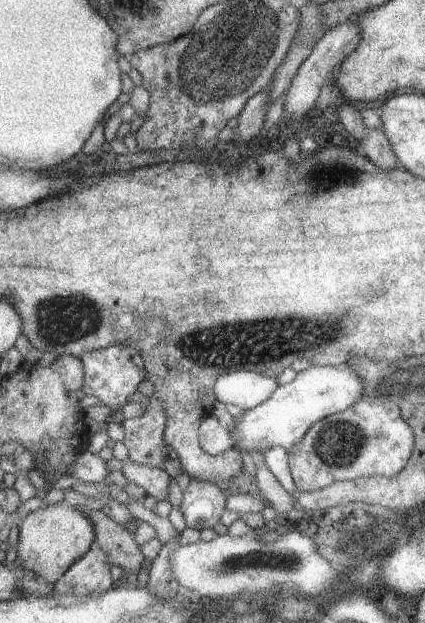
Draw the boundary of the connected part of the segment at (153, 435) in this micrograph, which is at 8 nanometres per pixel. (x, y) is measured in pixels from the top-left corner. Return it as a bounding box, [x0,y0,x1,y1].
[122,398,167,467]

